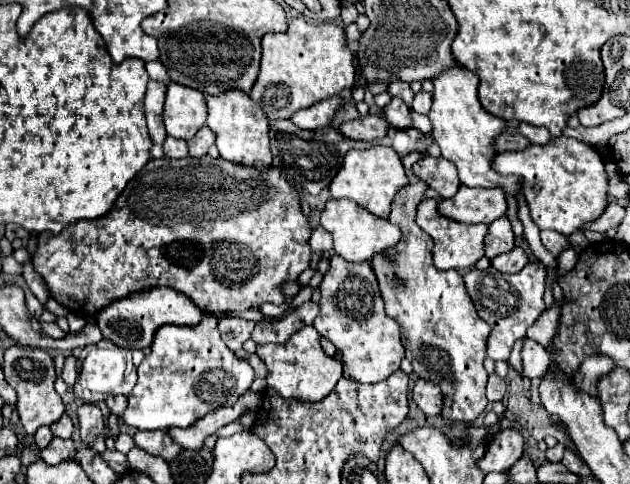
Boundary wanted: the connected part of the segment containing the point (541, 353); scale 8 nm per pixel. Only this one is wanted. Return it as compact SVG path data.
M524 339L524 347L522 347L522 373L526 379L536 379L546 375L550 365L550 355L548 351L532 341L532 339Z

